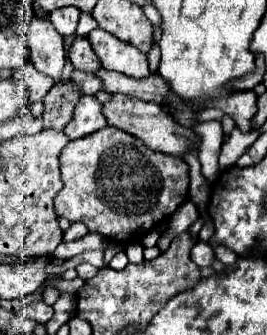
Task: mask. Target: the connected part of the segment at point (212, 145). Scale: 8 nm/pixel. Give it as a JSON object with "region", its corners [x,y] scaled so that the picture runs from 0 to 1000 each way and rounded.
{"region":[[[794,358],[794,364],[757,364],[749,376],[727,376],[734,394],[757,400],[757,430],[742,448],[742,478],[757,490],[757,519],[816,519],[816,460],[831,442],[831,370]]]}

